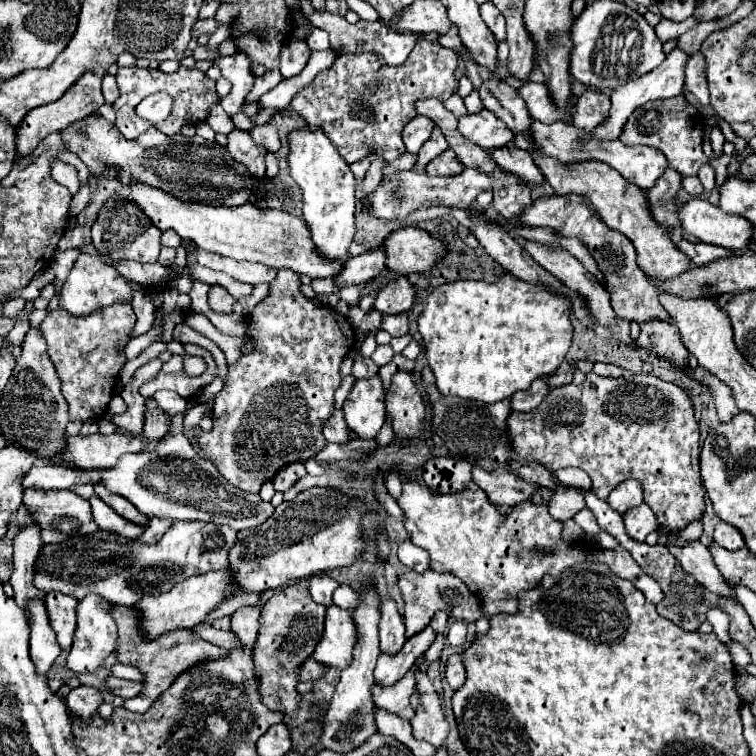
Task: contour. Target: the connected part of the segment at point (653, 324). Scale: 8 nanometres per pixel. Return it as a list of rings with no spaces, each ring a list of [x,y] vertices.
[[[660,319],[642,323],[638,343],[642,343],[642,347],[650,347],[656,359],[666,359],[668,363],[670,359],[674,359],[674,367],[682,369],[688,365],[688,351],[680,341],[680,335],[674,323],[660,321]]]

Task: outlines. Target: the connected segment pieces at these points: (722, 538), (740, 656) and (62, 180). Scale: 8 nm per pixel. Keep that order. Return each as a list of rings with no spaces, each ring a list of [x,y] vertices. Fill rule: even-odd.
[[[720,521],[714,529],[714,543],[718,543],[720,547],[724,547],[728,551],[736,551],[736,549],[744,547],[744,537],[738,533],[738,529]]]
[[[728,641],[728,643],[726,643],[726,647],[728,647],[728,653],[730,653],[732,663],[734,663],[736,667],[742,667],[742,669],[744,669],[744,667],[750,663],[750,653],[748,653],[740,643]]]
[[[52,161],[52,171],[54,171],[54,179],[56,179],[60,185],[68,187],[68,191],[70,191],[72,195],[78,193],[80,181],[78,181],[76,169],[74,169],[72,165],[62,163],[62,161]]]

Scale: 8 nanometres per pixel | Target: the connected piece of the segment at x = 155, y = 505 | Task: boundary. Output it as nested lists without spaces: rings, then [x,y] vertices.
[[[184,413],[168,415],[170,425],[168,433],[158,441],[158,449],[136,455],[122,455],[118,463],[110,469],[66,469],[66,467],[50,467],[48,463],[36,465],[24,479],[24,487],[36,489],[72,489],[74,485],[104,485],[108,491],[126,497],[142,515],[148,519],[170,519],[170,521],[204,521],[216,525],[228,525],[234,531],[258,527],[272,513],[272,503],[260,499],[260,495],[246,493],[242,489],[232,487],[218,469],[206,459],[200,457],[190,441],[184,437],[180,429],[180,421]]]

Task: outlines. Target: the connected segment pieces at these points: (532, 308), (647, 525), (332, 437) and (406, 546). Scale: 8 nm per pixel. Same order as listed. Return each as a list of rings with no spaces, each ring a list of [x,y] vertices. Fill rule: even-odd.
[[[506,273],[498,283],[454,281],[428,295],[418,331],[442,395],[496,403],[560,367],[572,343],[570,303]]]
[[[646,505],[630,509],[624,515],[624,525],[626,525],[626,533],[638,543],[642,543],[648,533],[658,529],[658,521],[654,519],[654,513]]]
[[[336,409],[334,415],[330,417],[330,421],[326,423],[326,427],[322,429],[322,433],[326,435],[326,439],[330,443],[346,443],[350,437],[348,437],[348,427],[346,427],[346,421],[344,421],[344,415],[342,415],[342,409]]]
[[[410,539],[400,543],[400,547],[398,547],[398,559],[402,561],[402,565],[406,565],[408,569],[412,569],[416,573],[424,573],[430,567],[428,551],[424,551],[422,547],[414,545]]]

